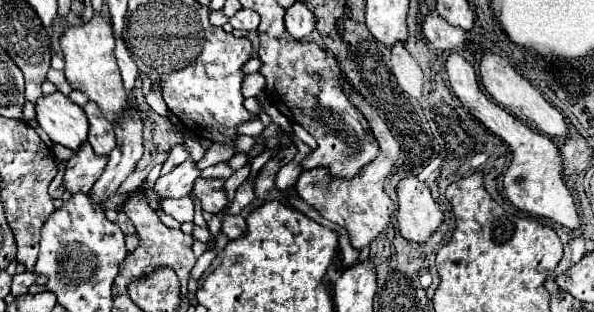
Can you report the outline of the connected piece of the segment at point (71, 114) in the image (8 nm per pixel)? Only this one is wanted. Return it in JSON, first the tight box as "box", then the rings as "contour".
{"box":[37,91,87,149],"contour":[[[55,91],[45,95],[37,107],[37,119],[41,129],[49,135],[53,143],[59,143],[67,149],[79,149],[87,139],[87,117],[79,105],[69,97]]]}

